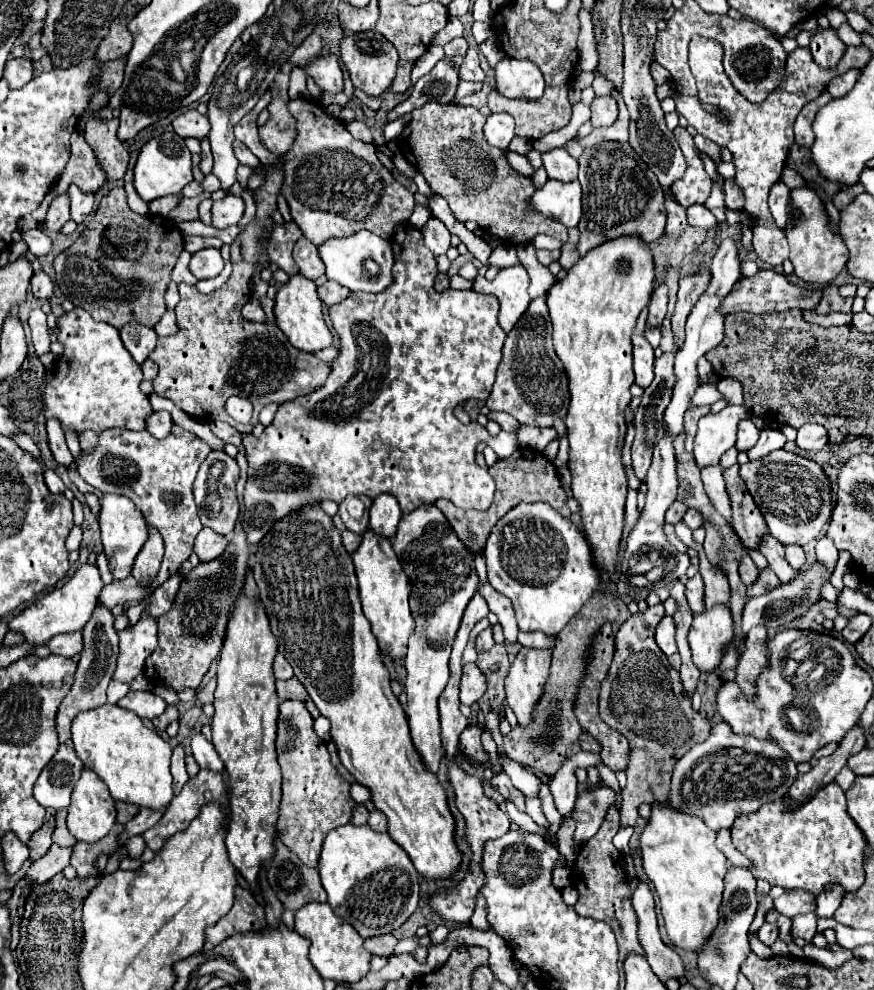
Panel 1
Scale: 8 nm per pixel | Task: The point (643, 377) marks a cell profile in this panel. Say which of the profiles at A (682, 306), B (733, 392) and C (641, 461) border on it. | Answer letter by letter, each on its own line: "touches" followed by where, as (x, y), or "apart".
A: apart
B: apart
C: touches (652, 374)

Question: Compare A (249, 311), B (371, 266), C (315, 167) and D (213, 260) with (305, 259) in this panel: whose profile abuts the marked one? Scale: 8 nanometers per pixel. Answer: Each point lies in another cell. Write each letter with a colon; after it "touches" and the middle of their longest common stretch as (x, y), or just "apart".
A: apart
B: touches (321, 260)
C: touches (309, 240)
D: apart

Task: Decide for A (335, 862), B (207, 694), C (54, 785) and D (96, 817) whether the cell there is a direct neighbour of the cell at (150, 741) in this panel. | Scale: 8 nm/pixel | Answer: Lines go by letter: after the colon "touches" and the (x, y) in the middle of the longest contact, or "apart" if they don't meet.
A: apart
B: apart
C: touches (76, 753)
D: touches (102, 781)

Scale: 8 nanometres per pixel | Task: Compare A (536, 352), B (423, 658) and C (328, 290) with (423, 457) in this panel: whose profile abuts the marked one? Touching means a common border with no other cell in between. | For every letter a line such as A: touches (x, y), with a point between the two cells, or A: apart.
A: touches (496, 369)
B: touches (418, 506)
C: touches (341, 301)

